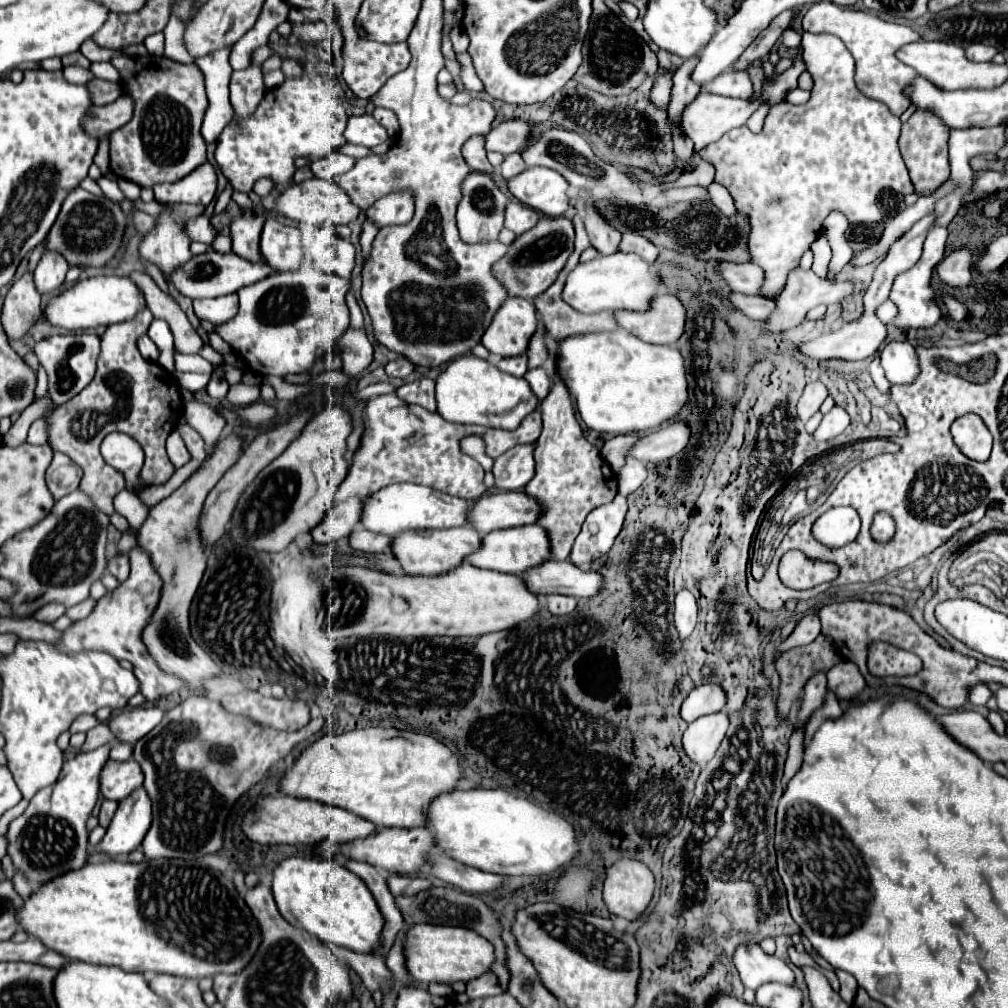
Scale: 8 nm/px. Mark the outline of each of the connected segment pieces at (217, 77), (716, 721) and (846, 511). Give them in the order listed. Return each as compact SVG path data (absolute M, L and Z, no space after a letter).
M218 50L218 54L210 54L210 58L196 62L206 76L208 108L202 124L202 136L206 136L206 142L214 142L218 138L218 130L222 130L222 126L230 122L230 114L234 114L228 98L228 84L232 76L228 54L230 50Z
M716 712L690 722L684 732L684 752L688 758L700 766L706 766L714 752L718 750L724 734L728 730L726 712Z
M832 508L812 526L812 536L822 546L842 548L850 544L860 530L860 518L854 508Z

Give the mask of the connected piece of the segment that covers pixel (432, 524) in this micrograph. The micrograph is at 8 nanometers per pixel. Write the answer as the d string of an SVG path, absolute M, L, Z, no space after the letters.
M390 484L382 490L378 490L378 494L374 494L374 498L370 498L370 502L366 502L364 506L364 528L368 528L370 532L378 532L378 534L386 534L386 536L396 536L408 530L444 530L444 528L460 528L466 526L470 520L470 510L472 510L472 502L426 488L426 486L418 486L418 484Z

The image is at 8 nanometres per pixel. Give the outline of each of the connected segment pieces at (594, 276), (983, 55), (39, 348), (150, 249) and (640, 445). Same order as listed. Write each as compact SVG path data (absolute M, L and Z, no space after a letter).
M616 252L610 256L596 256L590 262L580 262L580 266L568 274L562 298L582 314L598 314L604 310L646 312L650 310L654 296L660 292L662 282L664 280L652 270L652 264L642 260L638 254Z
M976 42L976 44L970 44L966 48L966 56L970 60L976 60L976 62L990 62L994 56L998 54L998 48L994 46L988 46L988 44L982 44L982 42Z
M66 334L40 340L34 348L40 366L48 376L48 396L56 406L66 404L72 396L80 394L84 386L94 378L96 358L100 352L100 338L94 334Z
M168 206L170 214L156 220L156 228L144 236L140 244L140 254L156 264L164 276L172 276L182 264L192 260L190 242L184 234L184 222L192 214L202 214L200 206Z
M674 422L666 428L644 434L634 442L634 446L626 452L626 456L636 458L640 462L662 462L684 450L688 442L690 430L686 422Z

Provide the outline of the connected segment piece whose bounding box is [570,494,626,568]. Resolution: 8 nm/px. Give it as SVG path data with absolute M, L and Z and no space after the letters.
M616 494L612 502L594 508L588 516L586 522L572 546L570 552L570 560L578 566L578 568L590 568L590 562L604 556L620 528L626 516L626 498L622 494Z

